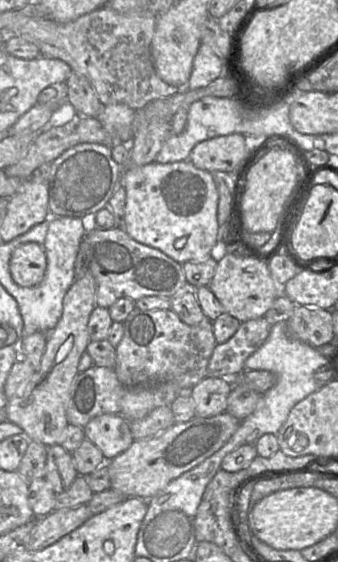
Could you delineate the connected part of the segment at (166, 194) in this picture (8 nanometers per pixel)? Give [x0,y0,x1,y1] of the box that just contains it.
[121,160,218,264]

